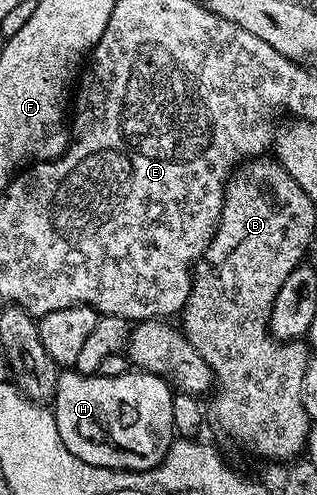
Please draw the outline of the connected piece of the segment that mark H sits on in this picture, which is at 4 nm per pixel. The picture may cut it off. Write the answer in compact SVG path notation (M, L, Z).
M128 372L112 378L77 381L79 382L60 380L55 389L55 397L53 399L53 413L57 424L57 432L61 432L61 440L65 444L65 448L69 448L69 452L73 452L73 456L77 456L77 460L85 460L85 464L93 464L94 466L109 468L110 470L152 470L153 467L159 466L165 461L169 448L177 440L173 422L173 390L166 378L146 372Z

